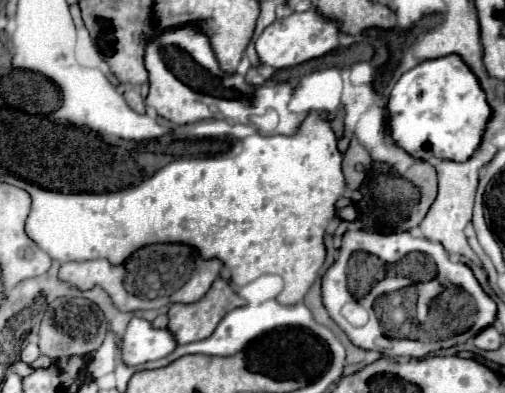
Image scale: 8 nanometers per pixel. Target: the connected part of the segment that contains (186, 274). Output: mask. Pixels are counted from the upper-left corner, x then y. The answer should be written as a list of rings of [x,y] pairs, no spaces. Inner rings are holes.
[[[168,243],[168,245],[148,245],[136,251],[124,265],[116,267],[106,259],[84,261],[84,263],[64,263],[60,267],[60,279],[76,285],[78,289],[90,289],[100,285],[112,299],[114,307],[124,313],[160,309],[172,303],[196,303],[200,301],[212,283],[218,279],[222,263],[218,259],[202,259],[196,249],[188,245]]]

